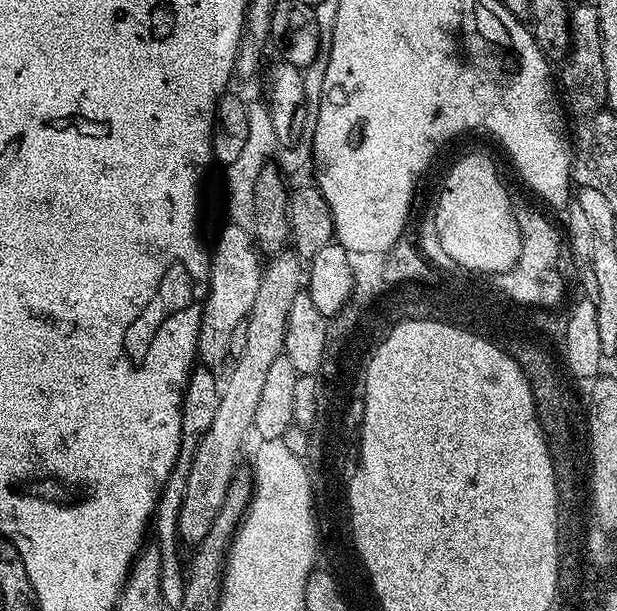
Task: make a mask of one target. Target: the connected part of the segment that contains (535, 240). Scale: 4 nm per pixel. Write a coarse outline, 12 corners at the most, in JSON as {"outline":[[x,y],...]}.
{"outline":[[516,211],[520,252],[504,287],[538,309],[564,299],[560,239],[540,211]]}

